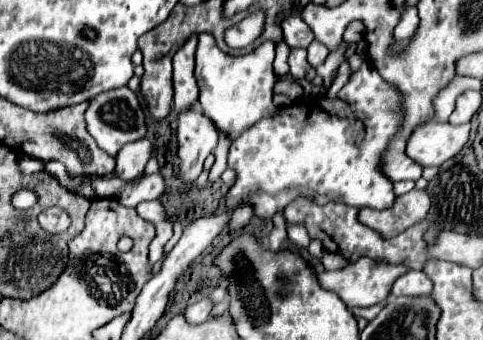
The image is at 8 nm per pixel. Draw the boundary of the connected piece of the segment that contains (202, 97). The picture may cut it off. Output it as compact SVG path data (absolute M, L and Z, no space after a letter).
M209 33L199 35L197 55L195 55L195 77L199 83L199 109L217 125L217 131L229 137L231 141L237 139L245 129L261 121L261 117L273 117L277 107L273 105L273 87L275 87L275 73L273 73L273 57L275 45L271 41L259 45L255 51L247 55L227 55L223 53L215 39Z

